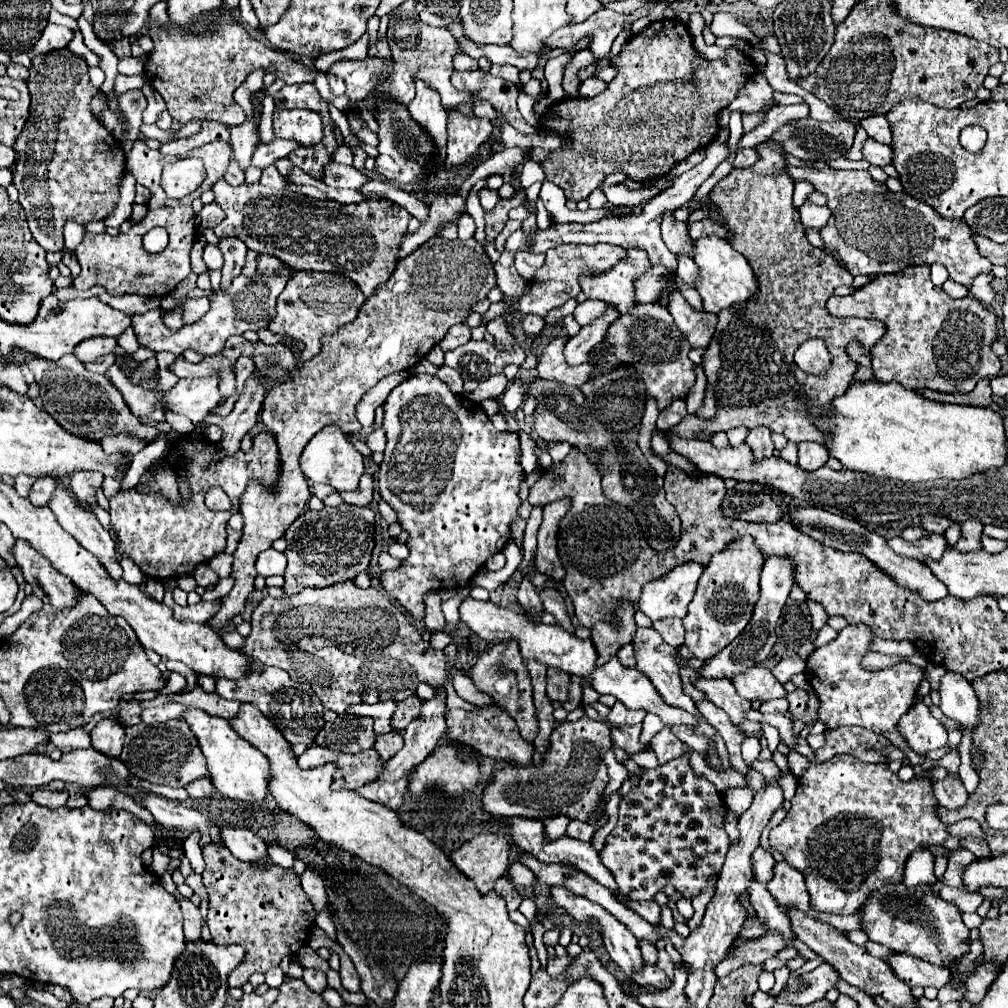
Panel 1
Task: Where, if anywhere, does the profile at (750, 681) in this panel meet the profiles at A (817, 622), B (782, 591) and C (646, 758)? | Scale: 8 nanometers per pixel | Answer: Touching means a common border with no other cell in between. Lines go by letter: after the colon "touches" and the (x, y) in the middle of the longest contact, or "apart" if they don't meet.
A: apart
B: touches (745, 669)
C: apart

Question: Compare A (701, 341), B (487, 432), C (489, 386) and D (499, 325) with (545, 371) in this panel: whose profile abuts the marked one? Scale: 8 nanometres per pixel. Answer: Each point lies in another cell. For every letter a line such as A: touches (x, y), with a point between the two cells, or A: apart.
A: touches (678, 326)
B: apart
C: apart
D: apart

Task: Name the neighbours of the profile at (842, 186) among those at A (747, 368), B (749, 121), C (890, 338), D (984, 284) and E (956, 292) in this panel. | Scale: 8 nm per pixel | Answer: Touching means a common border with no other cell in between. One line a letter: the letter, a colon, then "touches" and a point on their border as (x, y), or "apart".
A: touches (834, 256)
B: apart
C: touches (904, 268)
D: touches (977, 275)
E: touches (959, 283)

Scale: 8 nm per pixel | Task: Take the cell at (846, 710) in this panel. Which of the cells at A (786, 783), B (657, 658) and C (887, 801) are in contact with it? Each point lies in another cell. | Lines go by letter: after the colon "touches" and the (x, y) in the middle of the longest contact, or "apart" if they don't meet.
A: apart
B: apart
C: apart

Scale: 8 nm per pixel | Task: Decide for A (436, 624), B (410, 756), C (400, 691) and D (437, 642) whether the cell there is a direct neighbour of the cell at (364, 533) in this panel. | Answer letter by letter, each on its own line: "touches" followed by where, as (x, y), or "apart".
A: apart
B: apart
C: touches (318, 587)
D: apart

